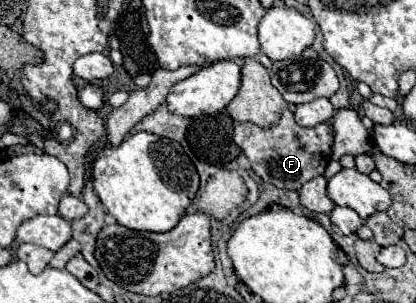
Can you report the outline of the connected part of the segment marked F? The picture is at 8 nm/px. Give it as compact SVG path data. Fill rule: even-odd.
M285 110L279 124L273 128L259 128L251 122L235 124L233 142L243 150L249 158L253 172L263 180L277 188L285 190L301 190L301 186L317 176L321 176L329 162L329 152L333 146L333 130L329 124L319 124L315 128L297 126L293 120L293 112Z

